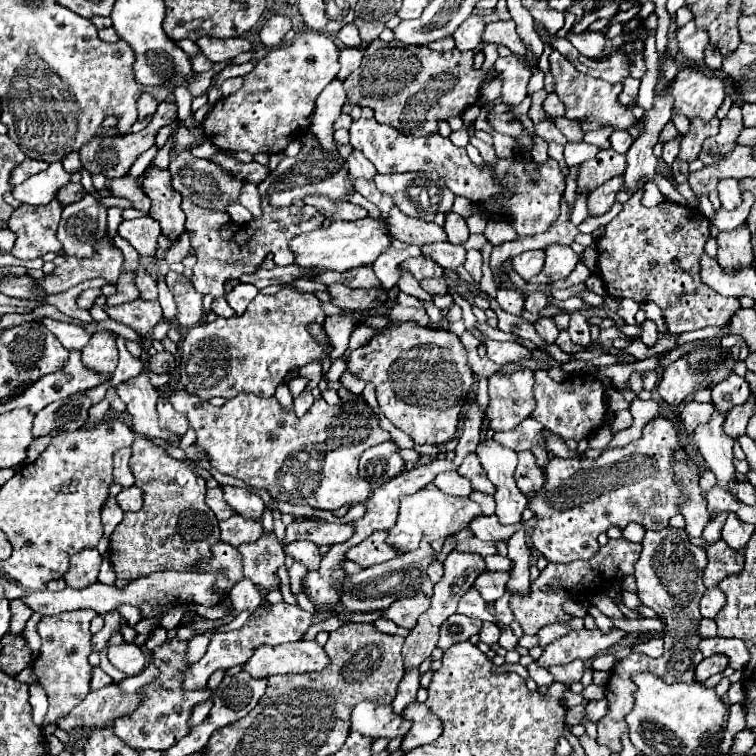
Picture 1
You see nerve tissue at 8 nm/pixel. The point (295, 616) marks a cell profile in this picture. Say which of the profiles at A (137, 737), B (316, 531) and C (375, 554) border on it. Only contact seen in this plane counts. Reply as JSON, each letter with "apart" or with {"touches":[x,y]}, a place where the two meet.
{"A":{"touches":[183,686]},"B":"apart","C":"apart"}

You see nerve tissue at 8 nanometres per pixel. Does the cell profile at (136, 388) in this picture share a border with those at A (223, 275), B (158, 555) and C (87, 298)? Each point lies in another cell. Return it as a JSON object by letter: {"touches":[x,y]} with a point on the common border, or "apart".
{"A":"apart","B":{"touches":[142,435]},"C":"apart"}

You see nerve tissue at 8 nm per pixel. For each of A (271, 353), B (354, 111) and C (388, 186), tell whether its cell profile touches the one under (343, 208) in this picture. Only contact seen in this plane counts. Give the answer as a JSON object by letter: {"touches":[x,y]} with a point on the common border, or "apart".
{"A":"apart","B":"apart","C":"apart"}

